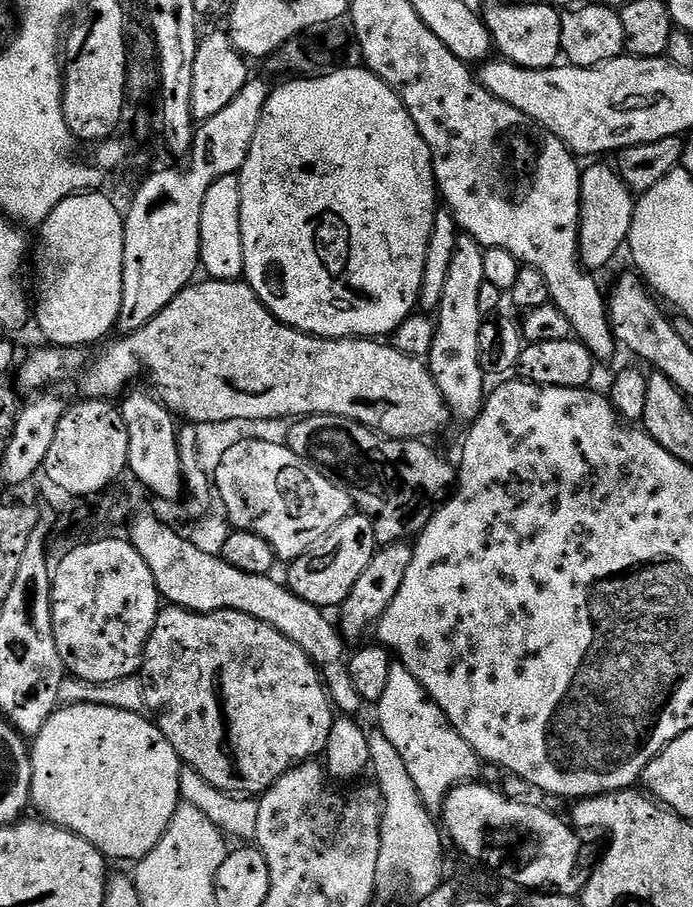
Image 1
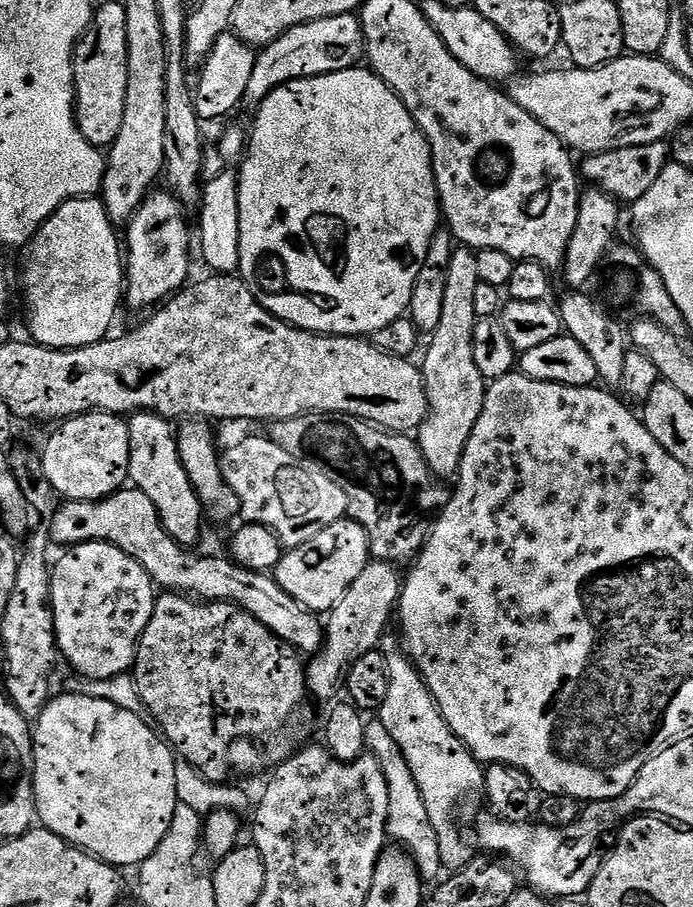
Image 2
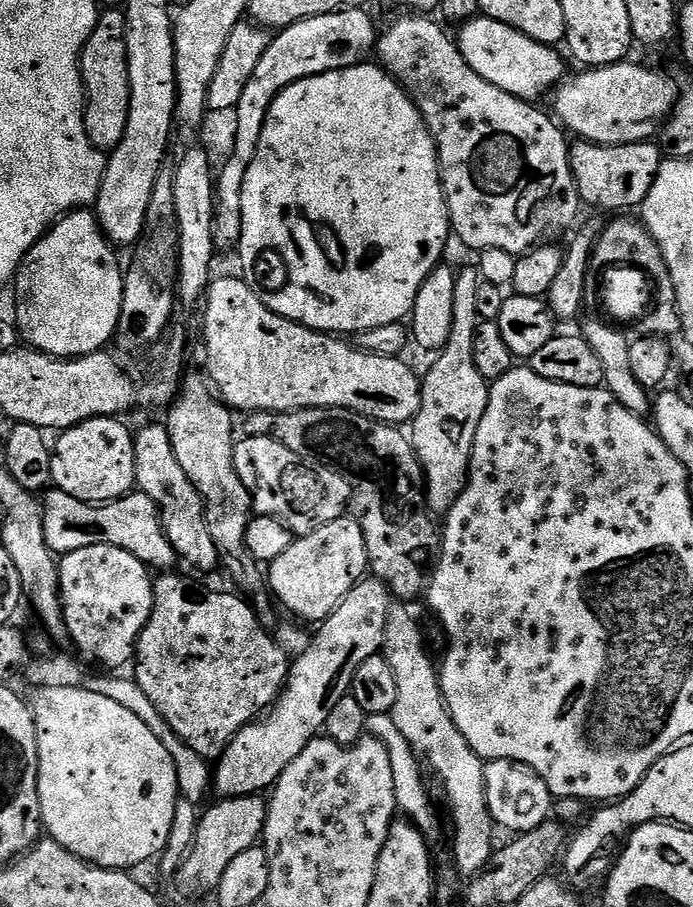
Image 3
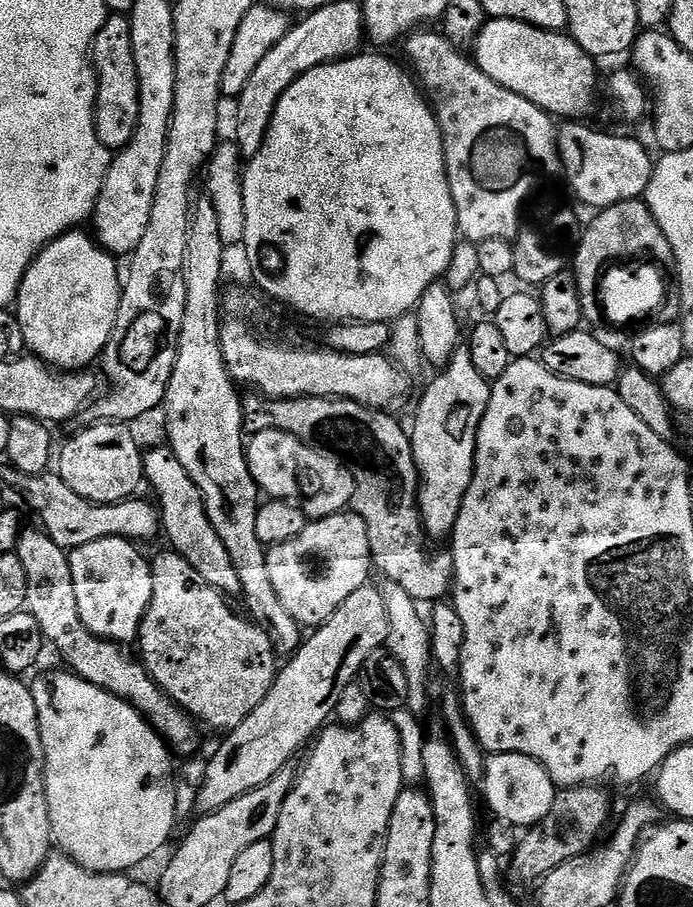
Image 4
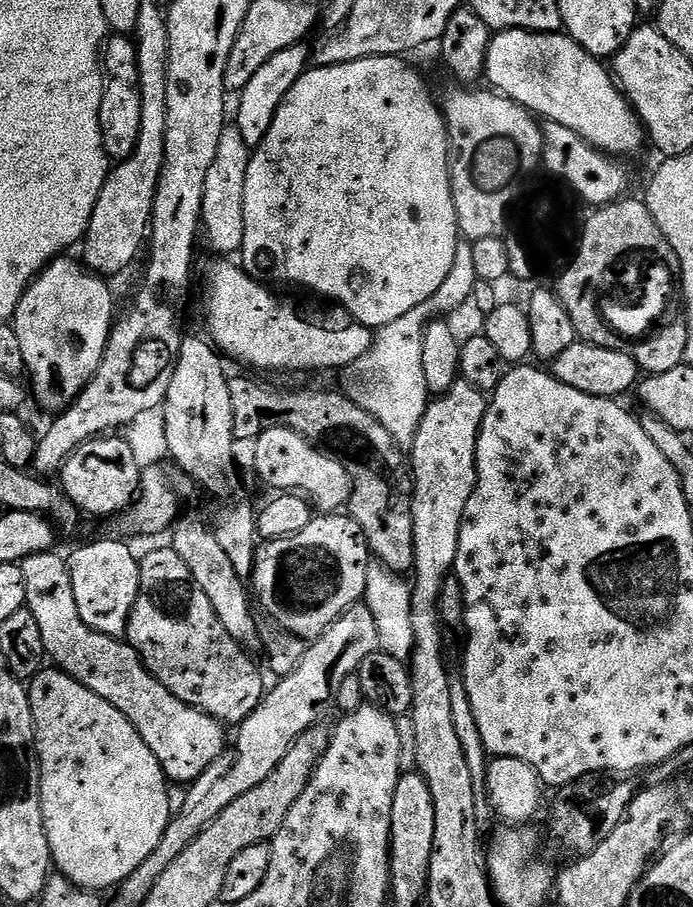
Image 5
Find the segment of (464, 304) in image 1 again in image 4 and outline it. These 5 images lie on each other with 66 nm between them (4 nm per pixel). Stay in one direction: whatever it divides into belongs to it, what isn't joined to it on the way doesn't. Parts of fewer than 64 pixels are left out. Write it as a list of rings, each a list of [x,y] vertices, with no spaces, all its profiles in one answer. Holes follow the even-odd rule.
[[[467,347],[457,348],[452,359],[428,384],[420,405],[416,408],[416,421],[410,427],[412,461],[416,463],[418,477],[418,513],[423,531],[440,540],[451,537],[472,481],[472,466],[476,457],[476,435],[490,402],[492,389],[474,370]]]

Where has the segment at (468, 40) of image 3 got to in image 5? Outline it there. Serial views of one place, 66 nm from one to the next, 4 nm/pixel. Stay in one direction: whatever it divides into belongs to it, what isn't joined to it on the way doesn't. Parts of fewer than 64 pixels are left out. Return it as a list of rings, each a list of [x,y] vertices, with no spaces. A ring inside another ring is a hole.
[[[509,28],[507,30],[500,30],[493,35],[492,41],[488,43],[488,53],[486,54],[486,62],[484,63],[484,70],[486,73],[486,80],[489,80],[493,89],[499,90],[503,95],[515,100],[516,103],[527,108],[529,112],[535,114],[537,117],[544,120],[553,120],[562,126],[566,126],[566,130],[574,130],[574,134],[578,134],[587,144],[591,144],[594,148],[599,148],[600,151],[608,153],[613,158],[625,158],[631,152],[636,152],[640,148],[640,143],[645,143],[646,133],[640,123],[640,117],[632,110],[631,104],[628,103],[623,92],[620,91],[615,79],[610,75],[609,69],[604,68],[597,57],[591,56],[589,52],[583,48],[582,45],[576,44],[571,36],[561,34],[560,32],[527,32],[521,28]]]

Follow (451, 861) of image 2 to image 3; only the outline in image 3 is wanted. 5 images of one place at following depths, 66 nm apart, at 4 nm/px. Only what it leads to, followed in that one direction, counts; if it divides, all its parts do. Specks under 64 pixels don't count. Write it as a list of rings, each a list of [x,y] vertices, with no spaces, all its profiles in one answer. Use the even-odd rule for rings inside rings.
[[[394,600],[386,618],[386,634],[383,635],[382,655],[390,662],[391,670],[394,671],[395,682],[397,683],[397,701],[394,702],[390,715],[394,722],[405,735],[410,746],[415,750],[417,757],[428,760],[433,772],[440,780],[444,794],[452,808],[452,824],[454,826],[454,860],[460,871],[466,876],[477,875],[479,871],[487,867],[489,858],[494,851],[492,844],[492,830],[494,823],[487,806],[485,796],[485,763],[480,756],[474,754],[473,748],[461,731],[454,725],[453,718],[445,705],[444,695],[441,693],[439,671],[437,665],[433,664],[424,644],[424,636],[416,622],[413,614],[403,601]]]

